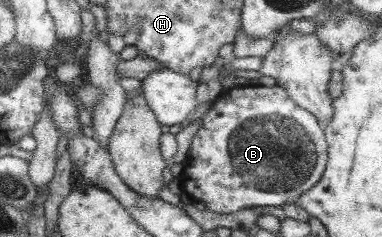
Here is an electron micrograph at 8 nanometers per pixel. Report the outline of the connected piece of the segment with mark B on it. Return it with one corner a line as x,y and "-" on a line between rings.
249,85
244,87
233,87
229,90
224,89
220,91
217,97
212,101
204,118
201,119
199,123
199,128
190,140
187,155
183,163
184,167
182,167
177,179
178,184
180,184
179,191
186,193
191,200
204,203
206,210
217,214
231,214
248,207
282,207
284,204
294,203
296,198
304,194
305,191
312,189
312,187
320,181
321,175
325,171
325,163
326,143
324,143
322,129
320,129
318,123
316,123
316,116
314,116
312,112
306,111
305,108
294,103
293,99
284,88
277,86
263,87
259,85

